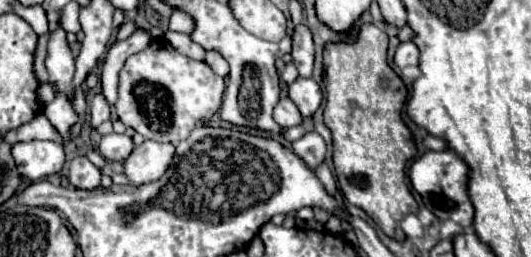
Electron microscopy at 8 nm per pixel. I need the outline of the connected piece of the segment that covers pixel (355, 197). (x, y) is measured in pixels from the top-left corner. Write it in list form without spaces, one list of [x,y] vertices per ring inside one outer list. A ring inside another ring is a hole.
[[[363,24],[353,42],[327,42],[323,50],[323,66],[325,66],[325,126],[333,134],[333,166],[339,180],[339,186],[345,198],[363,208],[375,224],[383,228],[383,232],[391,238],[403,238],[399,220],[405,214],[417,212],[417,202],[407,186],[405,166],[409,158],[415,154],[415,144],[409,128],[401,120],[401,108],[407,100],[407,88],[401,78],[387,64],[387,34],[379,30],[375,24]],[[387,80],[389,86],[381,86]]]

